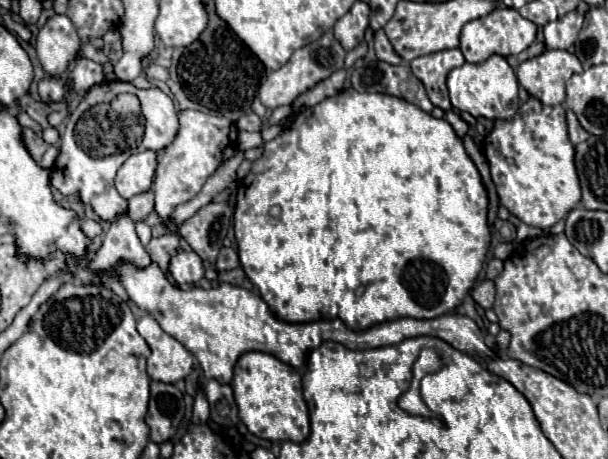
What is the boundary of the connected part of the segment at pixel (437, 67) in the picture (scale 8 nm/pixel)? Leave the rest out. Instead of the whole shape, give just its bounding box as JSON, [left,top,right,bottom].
[410,49,464,111]

